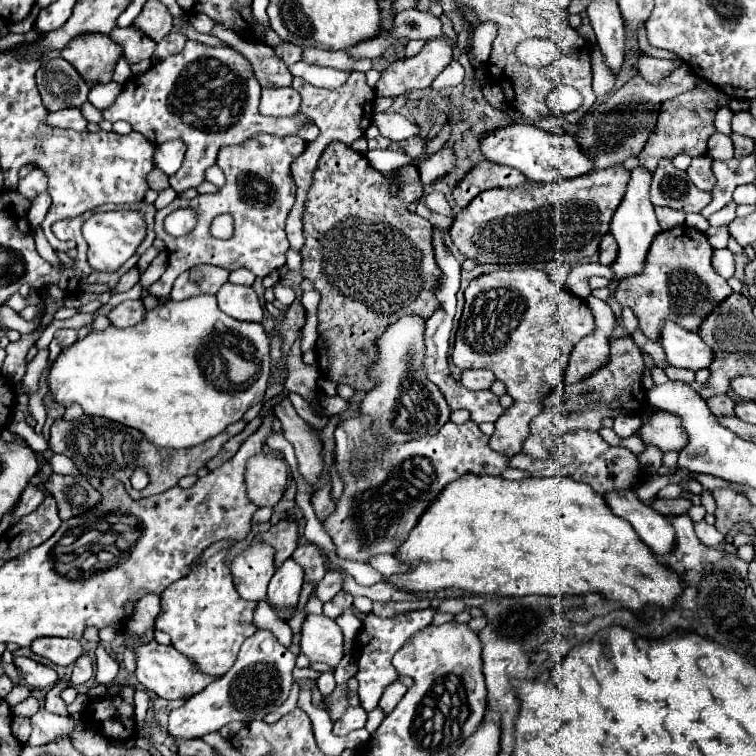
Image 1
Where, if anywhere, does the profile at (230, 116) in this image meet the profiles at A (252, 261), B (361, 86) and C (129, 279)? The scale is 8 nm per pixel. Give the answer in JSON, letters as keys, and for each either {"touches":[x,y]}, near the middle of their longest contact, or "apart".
{"A":{"touches":[251,139]},"B":{"touches":[304,115]},"C":"apart"}

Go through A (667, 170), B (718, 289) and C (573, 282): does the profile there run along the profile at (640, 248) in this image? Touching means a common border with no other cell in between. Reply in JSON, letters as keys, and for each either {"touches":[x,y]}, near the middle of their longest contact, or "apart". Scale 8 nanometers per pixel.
{"A":{"touches":[649,190]},"B":{"touches":[644,262]},"C":{"touches":[612,272]}}

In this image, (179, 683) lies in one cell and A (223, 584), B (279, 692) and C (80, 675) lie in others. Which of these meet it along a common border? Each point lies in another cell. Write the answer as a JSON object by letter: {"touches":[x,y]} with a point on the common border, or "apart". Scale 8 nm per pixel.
{"A":{"touches":[191,661]},"B":{"touches":[200,691]},"C":"apart"}

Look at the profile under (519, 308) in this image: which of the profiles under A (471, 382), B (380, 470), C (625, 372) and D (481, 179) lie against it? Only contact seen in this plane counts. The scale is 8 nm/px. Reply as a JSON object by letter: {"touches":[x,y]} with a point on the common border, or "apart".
{"A":{"touches":[482,368]},"B":{"touches":[496,451]},"C":{"touches":[529,429]},"D":"apart"}

